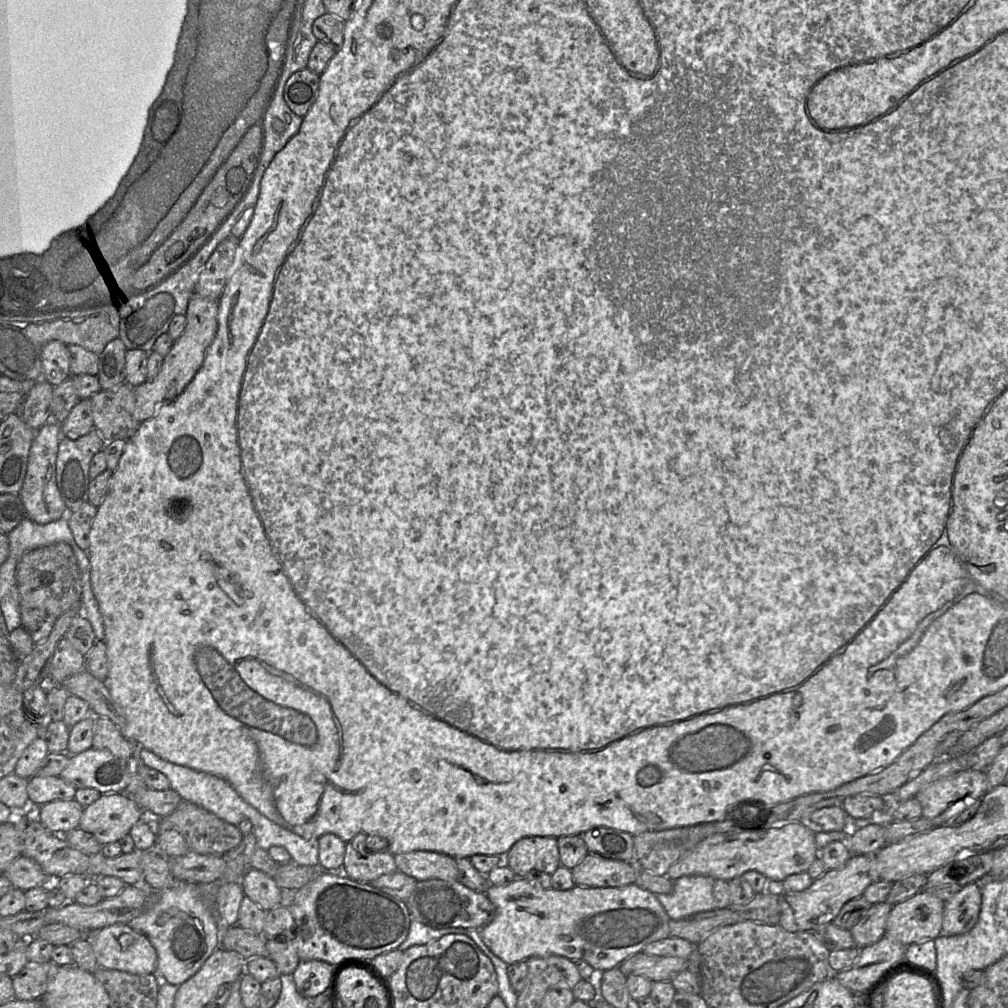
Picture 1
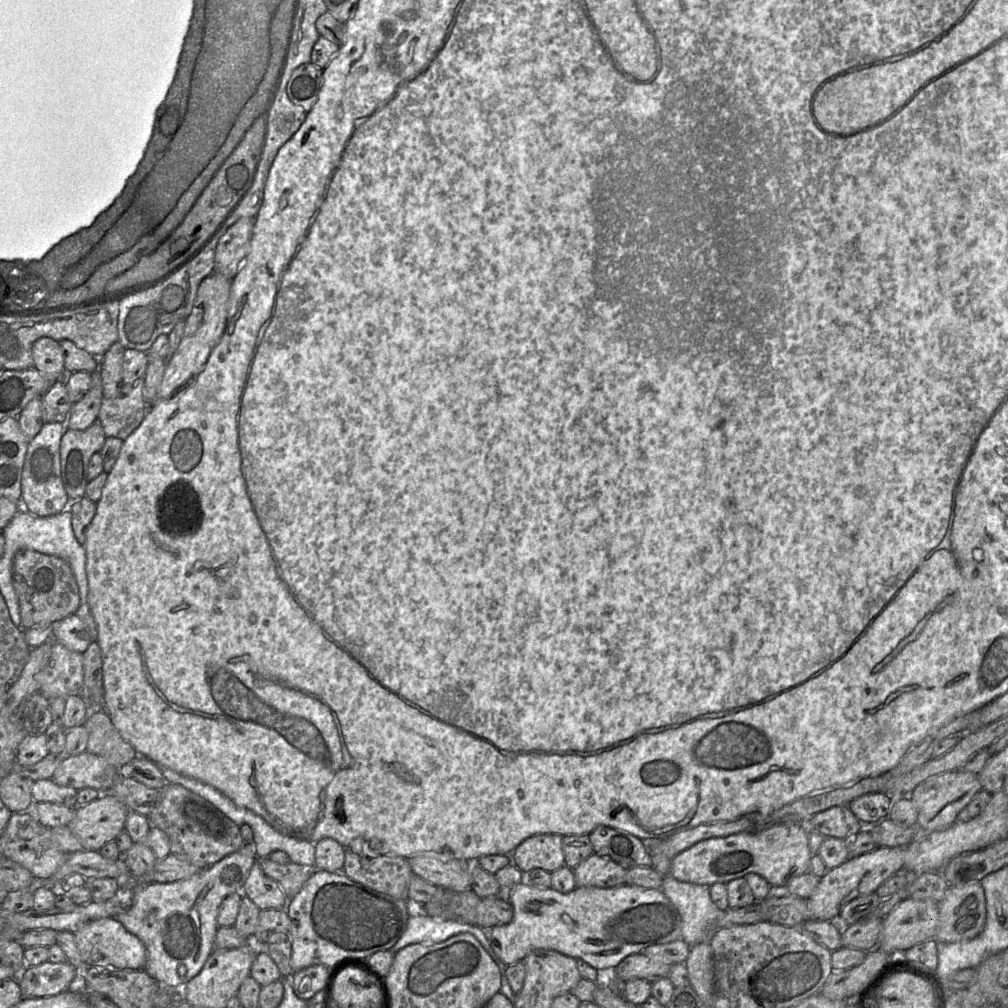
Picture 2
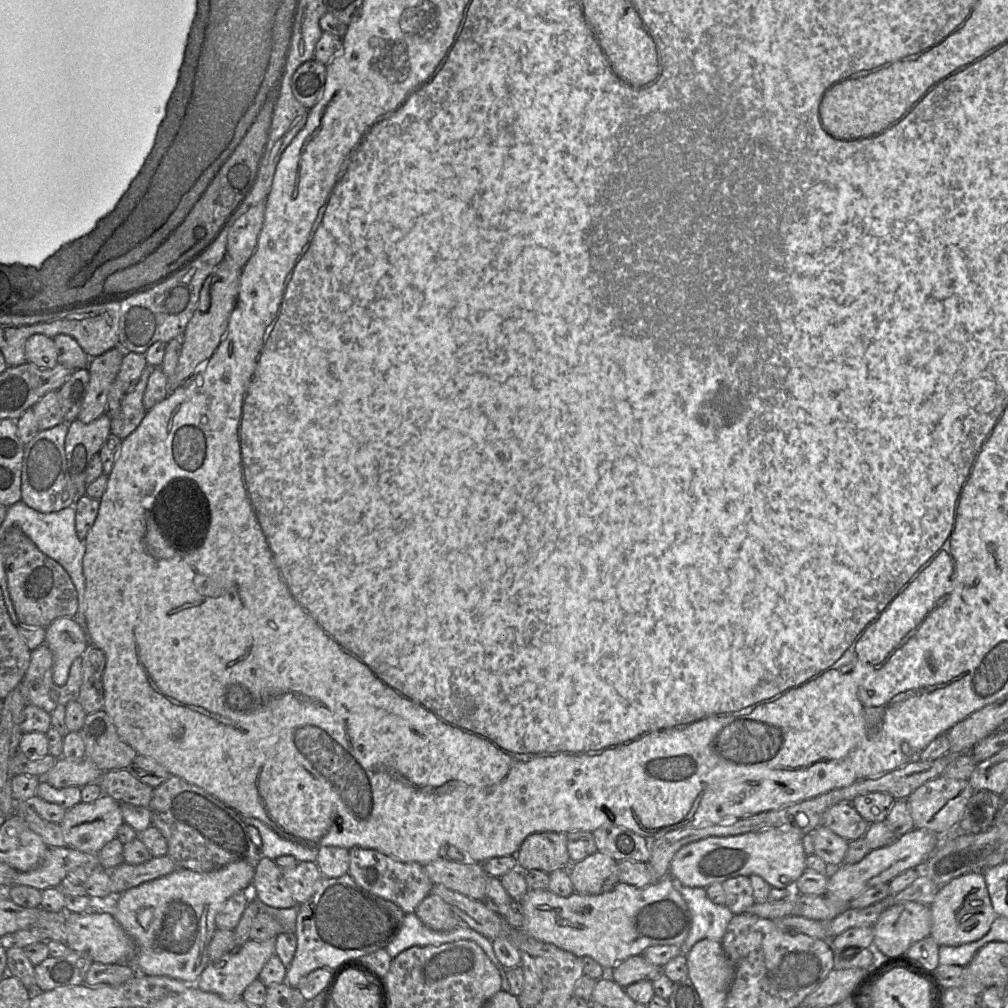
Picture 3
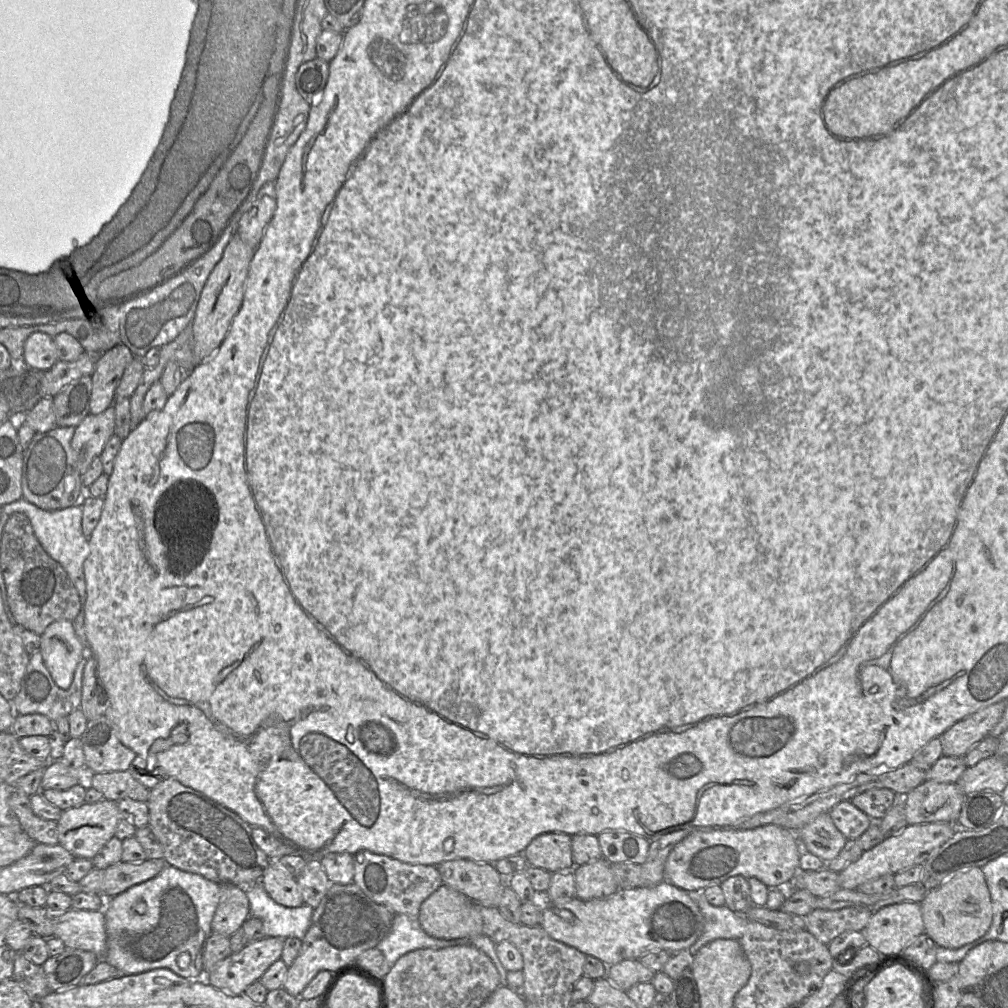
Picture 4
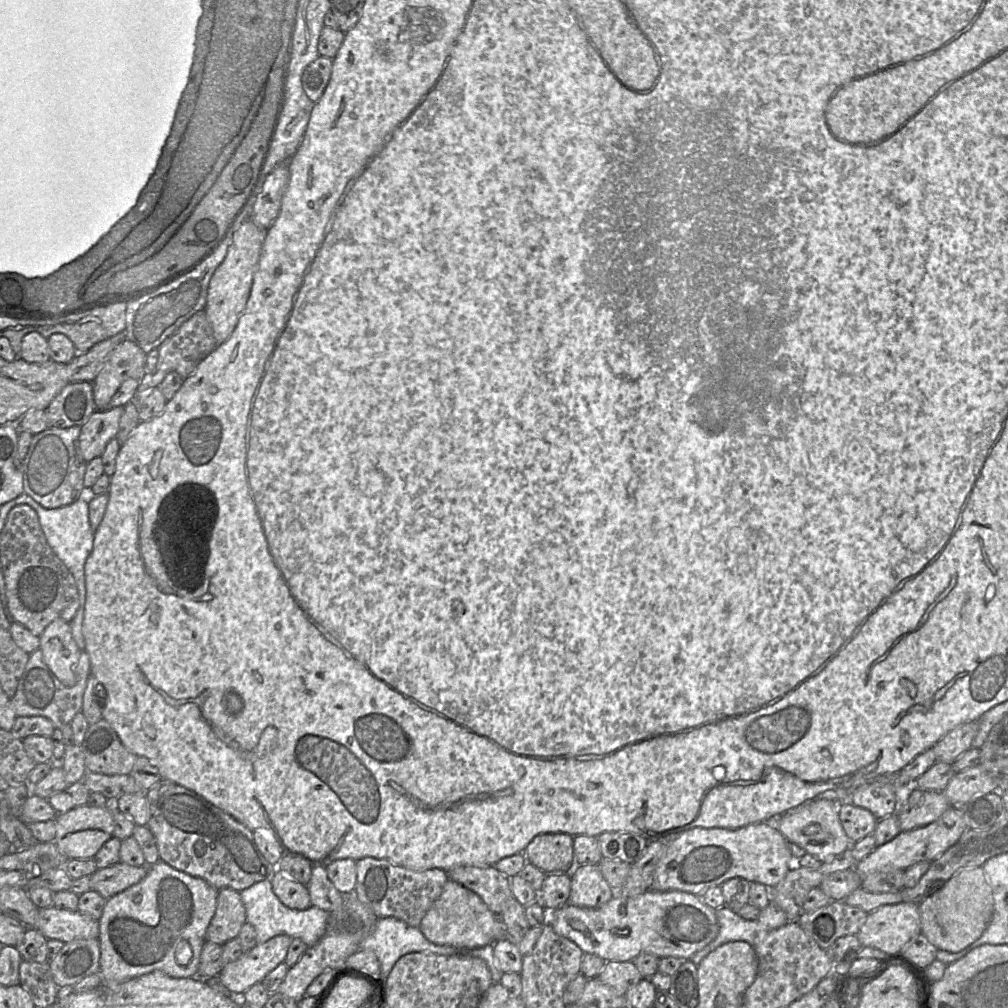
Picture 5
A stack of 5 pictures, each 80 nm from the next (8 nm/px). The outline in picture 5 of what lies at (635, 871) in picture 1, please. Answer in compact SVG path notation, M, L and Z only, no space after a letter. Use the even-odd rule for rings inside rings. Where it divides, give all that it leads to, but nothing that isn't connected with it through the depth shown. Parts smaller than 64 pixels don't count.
M575 865L571 871L569 904L582 908L599 908L617 892L604 879L598 865Z

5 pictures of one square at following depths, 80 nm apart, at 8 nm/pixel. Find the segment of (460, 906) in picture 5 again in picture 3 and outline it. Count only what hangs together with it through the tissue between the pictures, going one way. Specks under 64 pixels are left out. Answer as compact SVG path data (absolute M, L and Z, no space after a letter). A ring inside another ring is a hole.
M429 894L416 908L421 922L434 931L450 931L461 926L460 919L439 896Z

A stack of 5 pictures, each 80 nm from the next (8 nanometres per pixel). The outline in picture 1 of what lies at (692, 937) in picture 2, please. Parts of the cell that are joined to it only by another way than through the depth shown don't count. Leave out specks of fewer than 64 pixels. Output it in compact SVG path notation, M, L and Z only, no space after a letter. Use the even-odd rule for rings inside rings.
M682 876L673 881L674 889L670 894L655 894L666 913L672 920L680 920L690 915L715 910L716 902L713 895L715 879L709 876Z

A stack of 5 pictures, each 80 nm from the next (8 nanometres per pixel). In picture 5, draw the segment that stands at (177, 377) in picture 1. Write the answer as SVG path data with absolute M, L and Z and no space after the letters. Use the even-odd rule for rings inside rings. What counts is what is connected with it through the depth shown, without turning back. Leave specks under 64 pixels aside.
M251 219L244 221L234 233L224 260L210 279L204 312L218 344L230 337L246 308L266 234L267 230L258 227Z

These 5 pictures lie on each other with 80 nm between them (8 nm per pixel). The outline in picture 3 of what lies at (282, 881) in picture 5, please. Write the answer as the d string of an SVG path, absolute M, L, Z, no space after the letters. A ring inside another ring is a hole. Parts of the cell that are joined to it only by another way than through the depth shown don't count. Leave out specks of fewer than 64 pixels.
M261 857L256 864L251 883L253 897L274 908L291 908L296 906L281 868L266 857Z

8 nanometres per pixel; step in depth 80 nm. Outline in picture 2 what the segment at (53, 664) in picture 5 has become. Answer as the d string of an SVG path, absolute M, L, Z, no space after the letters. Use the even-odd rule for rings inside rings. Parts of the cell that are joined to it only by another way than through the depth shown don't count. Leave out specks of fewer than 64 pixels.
M76 614L51 625L51 638L69 650L83 654L92 642L88 627Z

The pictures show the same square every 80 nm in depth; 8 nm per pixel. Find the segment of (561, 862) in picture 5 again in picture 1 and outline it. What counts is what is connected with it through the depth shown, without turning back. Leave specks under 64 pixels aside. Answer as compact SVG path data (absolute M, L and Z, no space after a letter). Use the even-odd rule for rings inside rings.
M530 836L518 840L503 858L519 878L532 870L553 874L560 866L558 842L555 837Z

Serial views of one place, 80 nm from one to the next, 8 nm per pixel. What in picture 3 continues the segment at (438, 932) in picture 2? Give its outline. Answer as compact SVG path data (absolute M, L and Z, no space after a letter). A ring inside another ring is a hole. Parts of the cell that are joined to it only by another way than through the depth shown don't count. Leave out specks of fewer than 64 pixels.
M409 913L404 917L400 932L385 949L394 959L401 952L413 946L439 946L458 940L471 940L477 943L499 970L502 979L501 989L510 992L507 969L498 960L492 941L469 927L459 926L450 931L434 931L425 926L416 913Z

